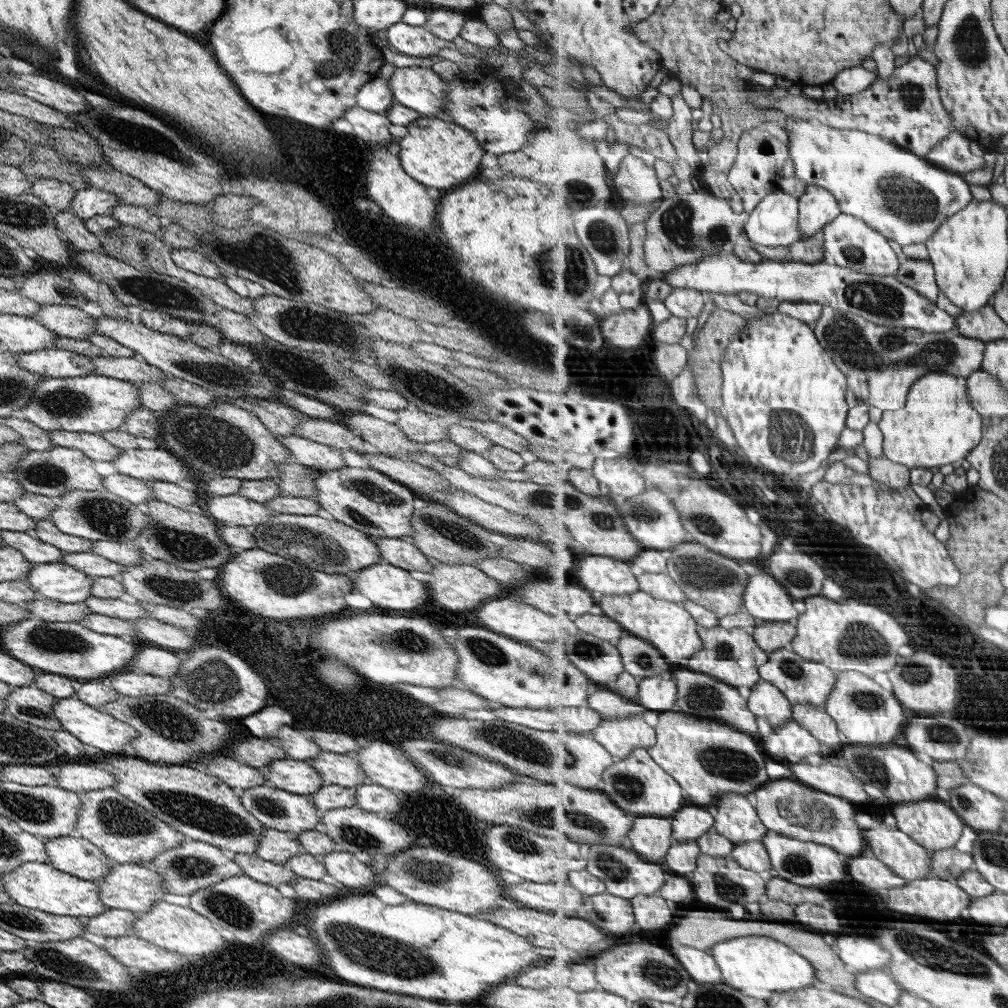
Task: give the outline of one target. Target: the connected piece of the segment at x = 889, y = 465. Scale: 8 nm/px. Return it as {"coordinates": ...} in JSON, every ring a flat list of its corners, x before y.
{"coordinates":[[883,456,881,458,870,457,869,474,874,480,881,484,886,484,893,489,902,489,910,485,911,471,910,467]]}

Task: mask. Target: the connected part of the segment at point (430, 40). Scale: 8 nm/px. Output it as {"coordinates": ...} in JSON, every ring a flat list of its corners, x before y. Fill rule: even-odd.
{"coordinates":[[399,21,388,26,385,38,394,53,407,56,429,57,437,55,441,48,456,49,452,41,437,38,422,26,409,26]]}

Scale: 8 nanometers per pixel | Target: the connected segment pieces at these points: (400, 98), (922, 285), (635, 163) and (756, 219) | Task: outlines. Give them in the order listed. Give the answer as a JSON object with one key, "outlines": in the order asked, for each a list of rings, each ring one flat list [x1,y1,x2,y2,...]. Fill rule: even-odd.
{"outlines":[[[420,66,394,67,386,80,393,103,417,111,421,116,440,116,444,113,447,81,430,68]],[[907,258,895,275,899,282,914,287,914,290,926,295,932,302,936,302,939,298,940,286,931,260]],[[630,154,622,158,618,171,610,179,620,201,649,204,663,194,655,168]],[[781,188,763,197,757,208,750,213,744,228,751,241,763,246,791,246,809,239,805,238,800,229,800,199]]]}

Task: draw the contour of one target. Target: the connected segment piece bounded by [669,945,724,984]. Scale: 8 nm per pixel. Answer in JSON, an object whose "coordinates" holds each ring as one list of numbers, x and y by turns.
{"coordinates":[[669,945,669,948,692,976,693,982,709,982,709,984,723,982,723,971,711,953,693,945]]}

